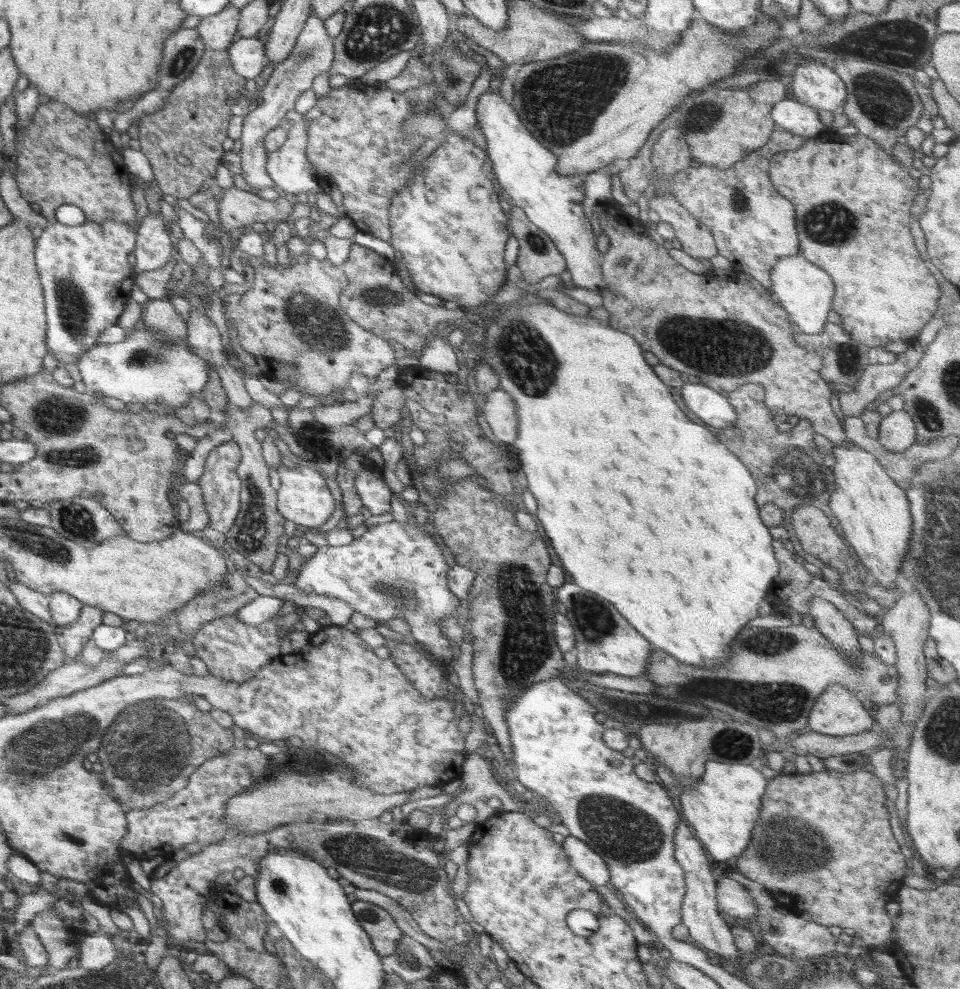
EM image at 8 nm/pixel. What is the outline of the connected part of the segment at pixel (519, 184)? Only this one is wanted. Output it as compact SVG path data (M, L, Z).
M487 91L479 96L475 108L477 123L486 137L487 155L493 162L496 180L500 183L505 196L512 204L521 208L537 228L544 231L556 245L566 261L566 270L570 272L572 282L577 287L584 287L600 292L605 288L600 252L596 248L597 237L593 235L589 210L585 206L585 175L566 176L555 171L557 158L520 122L513 106L506 102L499 92Z

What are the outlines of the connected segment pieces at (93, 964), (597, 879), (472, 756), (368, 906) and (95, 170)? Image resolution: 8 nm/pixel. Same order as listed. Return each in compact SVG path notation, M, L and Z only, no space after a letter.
M101 929L86 936L79 948L79 967L84 970L102 970L115 958L119 958L118 950L113 945L108 932Z
M569 835L562 846L569 858L569 863L579 872L580 876L595 886L606 885L609 882L611 876L605 859L598 856L585 842Z
M480 750L468 753L463 764L461 780L467 786L455 799L452 799L443 810L446 811L444 818L452 818L456 814L457 807L461 804L471 804L477 810L476 823L488 820L492 808L487 805L487 800L498 797L502 802L502 810L508 812L520 811L533 806L524 801L519 795L508 795L499 777L493 769L488 755L480 755Z
M362 900L352 902L351 910L362 929L370 937L374 951L381 958L396 952L397 944L404 934L386 910L372 902L362 902Z
M49 101L38 105L31 121L15 136L16 147L16 175L21 197L29 203L40 206L40 213L47 218L47 222L56 223L54 218L56 209L63 204L75 204L85 214L86 220L96 224L107 223L108 220L119 221L139 229L141 223L136 221L136 205L132 202L130 178L126 174L126 166L122 162L122 154L112 146L112 142L102 134L96 124L94 113L86 114L74 112L71 106L58 101Z

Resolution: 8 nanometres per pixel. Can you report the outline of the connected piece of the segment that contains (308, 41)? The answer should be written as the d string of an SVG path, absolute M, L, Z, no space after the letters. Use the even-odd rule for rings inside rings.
M311 9L310 16L297 36L290 56L273 67L270 80L263 88L260 88L260 93L257 95L260 101L258 107L243 117L243 127L239 138L242 141L242 148L239 156L241 157L241 175L247 182L247 186L258 189L274 189L275 182L266 172L268 152L264 146L263 138L274 127L284 124L285 114L294 109L298 97L310 88L312 89L314 78L328 72L333 62L333 38L327 33L323 21L318 20L314 10Z

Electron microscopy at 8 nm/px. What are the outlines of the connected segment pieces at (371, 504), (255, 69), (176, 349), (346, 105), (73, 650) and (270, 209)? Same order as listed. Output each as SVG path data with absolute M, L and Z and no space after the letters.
M371 464L367 467L369 470L356 474L354 481L354 488L356 488L364 510L374 516L391 512L391 500L394 494L382 479L378 479L381 473L378 467Z
M257 36L241 37L239 40L232 41L227 48L227 53L231 67L246 80L259 77L262 68L267 64L265 43L260 41Z
M147 325L137 332L129 330L127 337L120 343L97 343L81 356L77 365L82 376L81 381L88 391L100 396L118 398L125 404L141 402L145 405L153 402L167 408L168 412L183 407L190 403L194 396L202 393L204 385L208 382L210 368L208 361L191 353L186 340L167 342L158 332L147 328Z
M433 80L429 85L404 93L380 90L374 85L365 91L349 87L331 89L326 96L317 98L316 106L322 115L309 120L305 155L316 174L324 179L324 184L331 178L336 188L340 189L346 215L359 232L389 242L392 233L389 219L391 200L396 191L406 186L406 182L409 184L414 174L410 166L406 168L402 162L406 162L412 152L428 139L417 132L406 132L404 135L400 126L418 109L442 115L434 105L434 96L440 94L443 97L444 93Z
M83 605L82 614L74 623L59 628L59 643L68 662L79 659L83 646L91 639L97 626L102 624L103 610L95 605Z
M236 186L223 189L220 196L218 221L228 235L246 228L246 224L287 222L295 201L283 193L274 201L268 201Z

